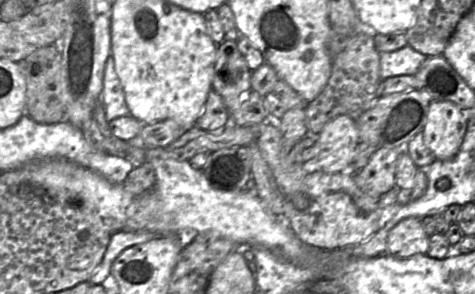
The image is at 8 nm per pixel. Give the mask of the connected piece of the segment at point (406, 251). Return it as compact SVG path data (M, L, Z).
M409 217L389 231L385 254L396 258L426 255L429 244L429 236L422 229L420 219Z

